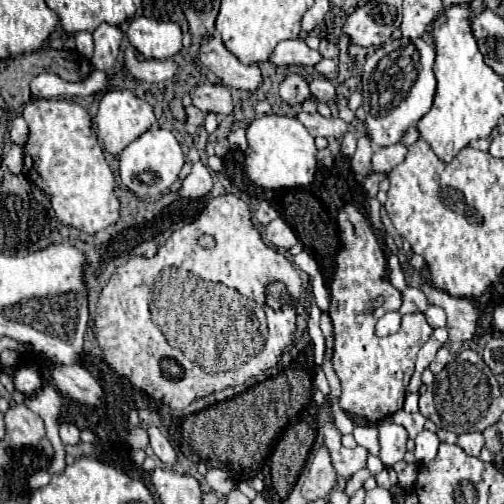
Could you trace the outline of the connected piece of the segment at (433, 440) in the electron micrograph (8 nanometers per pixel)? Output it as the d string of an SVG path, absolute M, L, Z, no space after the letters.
M422 431L422 433L416 437L416 449L414 449L414 457L416 457L416 461L420 461L420 463L432 461L432 459L436 457L438 445L440 445L440 441L438 441L436 433Z

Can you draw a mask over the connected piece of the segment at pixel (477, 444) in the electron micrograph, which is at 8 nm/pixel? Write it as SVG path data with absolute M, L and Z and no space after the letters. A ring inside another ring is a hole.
M464 433L458 437L458 445L468 453L468 455L474 455L478 457L482 447L484 447L484 437L482 433Z

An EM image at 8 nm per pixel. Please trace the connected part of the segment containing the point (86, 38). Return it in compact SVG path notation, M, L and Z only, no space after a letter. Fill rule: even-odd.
M78 33L76 35L76 51L84 55L86 59L92 57L92 35L90 33Z

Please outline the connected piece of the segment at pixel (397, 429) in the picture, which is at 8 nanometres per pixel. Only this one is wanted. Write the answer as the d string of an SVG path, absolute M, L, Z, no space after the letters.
M380 423L378 441L380 441L378 457L386 467L392 467L394 463L402 461L406 453L406 441L408 441L408 433L404 431L404 427L394 423Z

